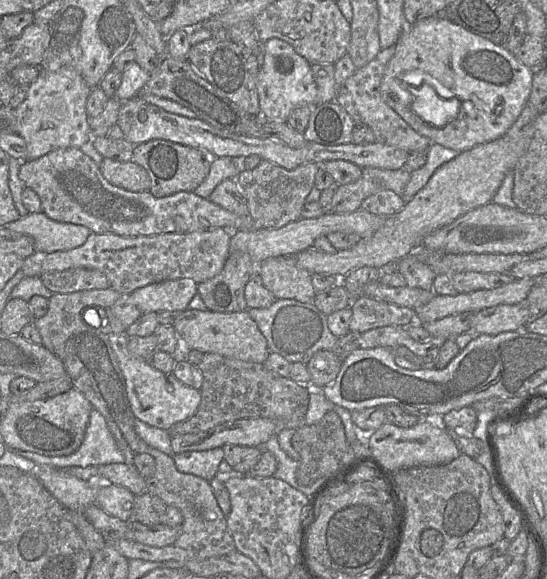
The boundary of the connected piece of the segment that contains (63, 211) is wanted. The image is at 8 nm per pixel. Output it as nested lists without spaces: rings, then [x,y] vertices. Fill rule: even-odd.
[[[80,148],[54,150],[38,159],[25,160],[19,177],[40,197],[42,212],[58,222],[82,225],[94,233],[149,236],[190,233],[224,228],[230,231],[258,229],[250,214],[237,215],[192,192],[156,198],[149,191],[131,192],[108,182],[99,166]]]

